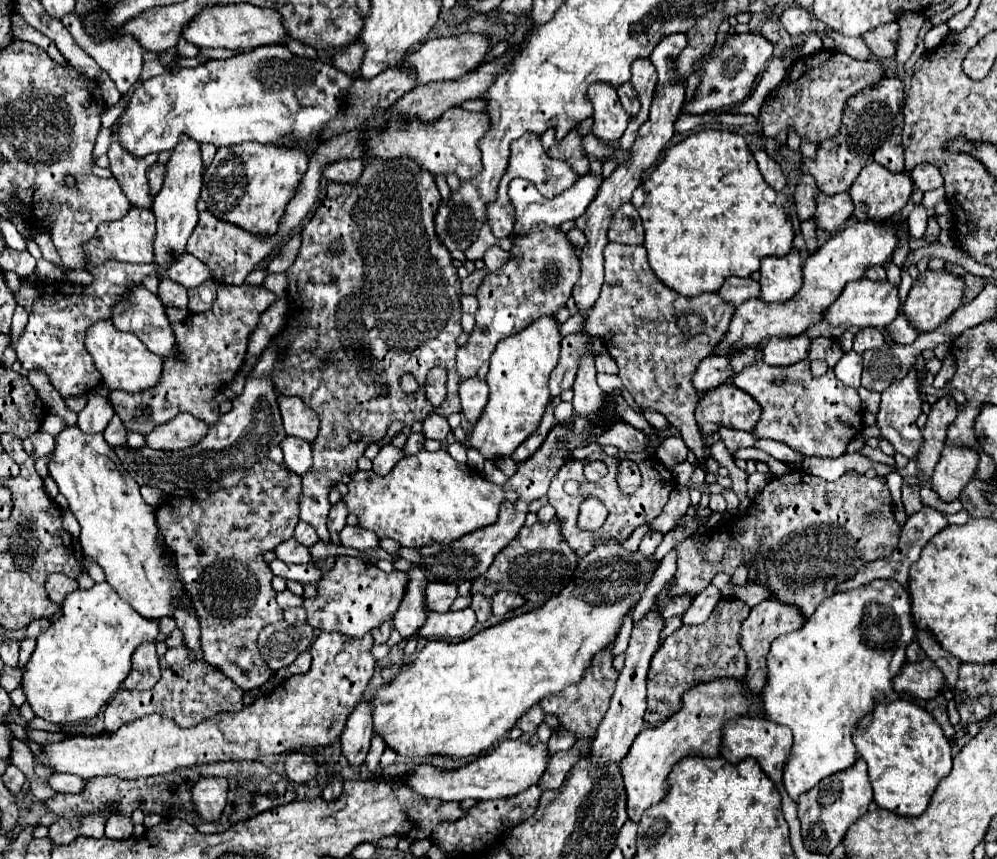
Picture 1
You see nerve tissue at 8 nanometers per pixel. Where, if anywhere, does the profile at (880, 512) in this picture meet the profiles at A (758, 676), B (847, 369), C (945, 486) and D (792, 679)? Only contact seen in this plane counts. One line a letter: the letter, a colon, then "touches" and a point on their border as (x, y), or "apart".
A: touches (792, 603)
B: apart
C: apart
D: touches (818, 604)

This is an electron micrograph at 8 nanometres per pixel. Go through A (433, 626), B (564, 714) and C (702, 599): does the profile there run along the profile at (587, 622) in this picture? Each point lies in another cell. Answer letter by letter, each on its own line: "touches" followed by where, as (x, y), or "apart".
A: touches (440, 640)
B: touches (580, 680)
C: apart

